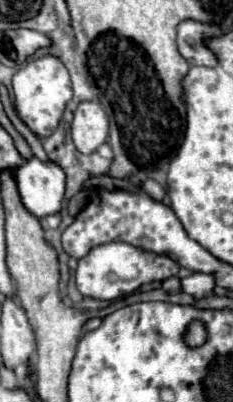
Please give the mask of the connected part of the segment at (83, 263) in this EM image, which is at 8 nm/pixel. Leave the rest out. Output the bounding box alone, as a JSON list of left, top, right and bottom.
[77,242,179,300]

